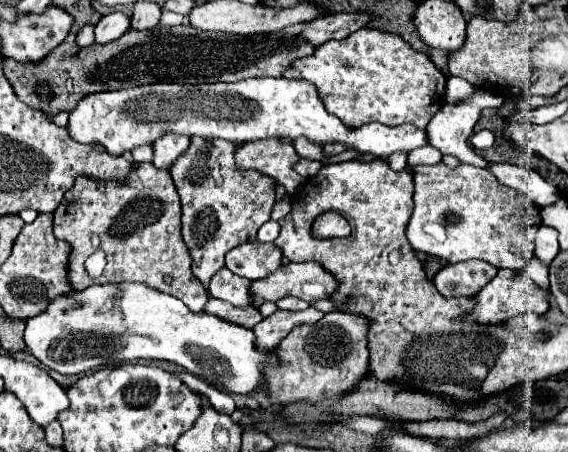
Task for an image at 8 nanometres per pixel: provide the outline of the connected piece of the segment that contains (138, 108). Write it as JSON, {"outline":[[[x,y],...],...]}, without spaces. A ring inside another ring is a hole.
{"outline":[[[248,78],[234,84],[150,84],[150,86],[134,86],[120,90],[104,90],[96,94],[88,94],[78,100],[76,108],[70,112],[68,132],[74,140],[82,144],[102,144],[110,154],[122,156],[140,144],[152,144],[164,132],[176,132],[186,136],[204,136],[204,138],[224,138],[230,142],[254,142],[262,138],[278,138],[284,136],[294,140],[298,136],[306,136],[308,140],[324,146],[328,142],[342,142],[348,149],[358,150],[362,154],[370,154],[376,158],[386,158],[394,152],[412,152],[418,146],[428,144],[426,130],[416,128],[414,124],[400,126],[382,126],[382,124],[364,124],[360,128],[349,128],[340,122],[340,118],[326,112],[316,86],[308,80],[288,80],[288,78]]]}

